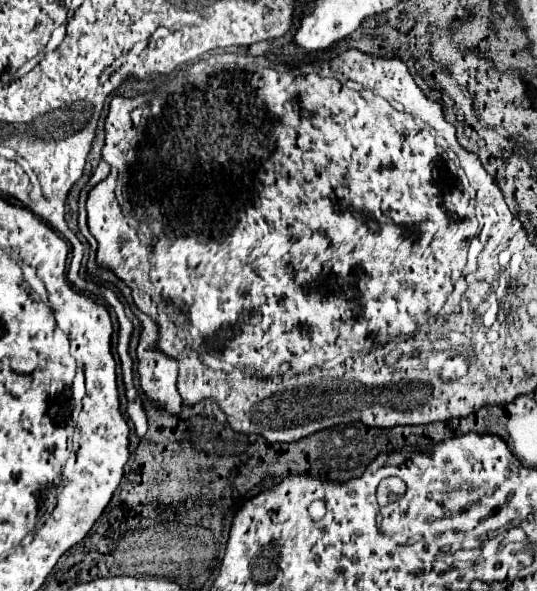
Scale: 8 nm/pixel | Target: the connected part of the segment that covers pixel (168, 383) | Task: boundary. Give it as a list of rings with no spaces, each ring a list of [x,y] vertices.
[[[98,269],[96,281],[98,281],[98,283],[112,283],[112,285],[116,285],[116,287],[122,291],[122,295],[126,297],[126,301],[128,301],[132,313],[140,319],[142,333],[140,333],[140,343],[138,343],[138,349],[136,349],[136,351],[138,351],[138,375],[140,375],[142,393],[154,403],[154,409],[164,411],[164,413],[168,413],[168,415],[178,415],[178,413],[182,411],[182,397],[180,397],[180,393],[178,393],[178,389],[176,389],[178,365],[176,365],[174,359],[170,359],[170,357],[166,357],[164,353],[156,351],[156,347],[154,347],[154,345],[156,345],[156,339],[158,339],[156,323],[154,323],[150,317],[146,317],[144,313],[138,311],[138,307],[134,305],[134,301],[132,301],[132,297],[130,297],[130,289],[128,289],[114,273],[110,273],[110,271],[106,271],[106,269]]]

